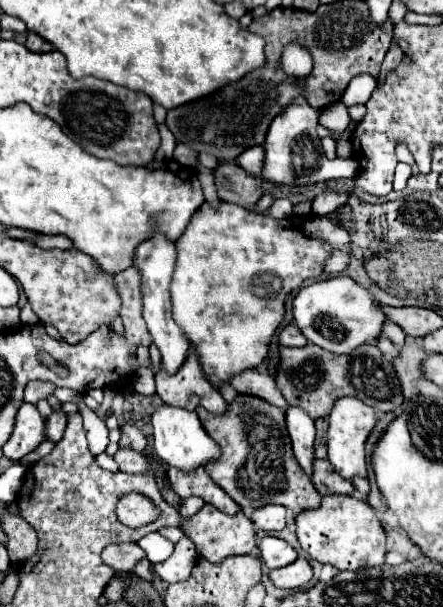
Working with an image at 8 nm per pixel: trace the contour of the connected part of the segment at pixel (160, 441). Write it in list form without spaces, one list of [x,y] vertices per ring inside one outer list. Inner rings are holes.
[[[161,403],[151,413],[151,423],[153,423],[153,437],[155,437],[155,445],[153,445],[155,455],[163,463],[173,465],[183,471],[193,471],[193,467],[205,465],[209,459],[217,459],[217,455],[219,455],[217,445],[205,433],[205,429],[197,417],[197,411],[187,411],[183,407],[173,407],[173,405]]]

